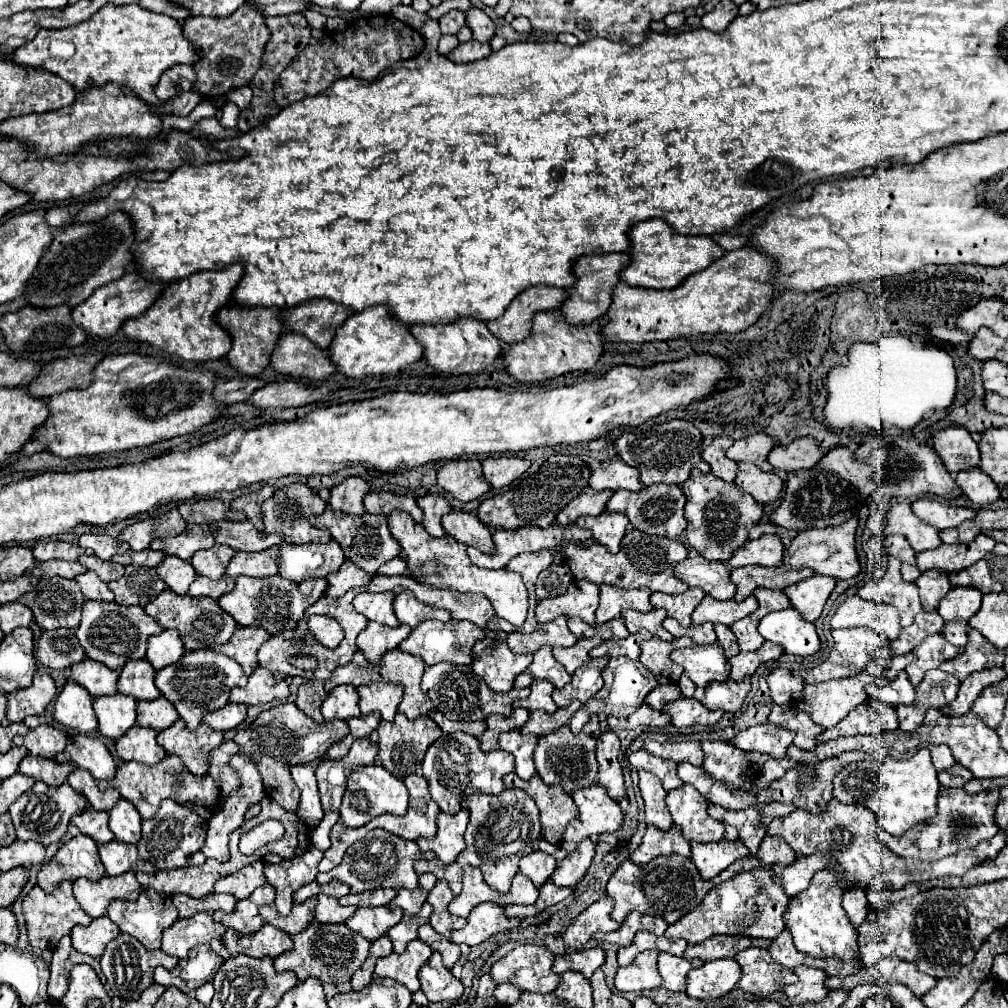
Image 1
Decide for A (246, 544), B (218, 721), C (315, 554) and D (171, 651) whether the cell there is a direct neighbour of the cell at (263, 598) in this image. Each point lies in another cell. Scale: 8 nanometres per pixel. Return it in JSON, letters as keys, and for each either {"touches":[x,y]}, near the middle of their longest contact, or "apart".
{"A":"apart","B":"apart","C":{"touches":[302,581]},"D":"apart"}

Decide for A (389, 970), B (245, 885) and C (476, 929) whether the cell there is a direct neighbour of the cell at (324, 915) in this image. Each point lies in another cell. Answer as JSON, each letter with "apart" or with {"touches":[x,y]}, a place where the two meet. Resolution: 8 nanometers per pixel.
{"A":"apart","B":"apart","C":"apart"}

